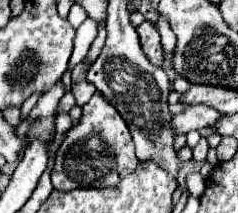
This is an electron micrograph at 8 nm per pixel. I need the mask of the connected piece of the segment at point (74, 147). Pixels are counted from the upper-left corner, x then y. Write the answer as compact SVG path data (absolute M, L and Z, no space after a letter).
M98 93L82 107L80 123L64 135L64 141L56 153L56 163L52 169L52 185L54 189L70 191L70 165L76 181L82 177L90 177L94 187L114 187L120 179L136 171L138 157L134 155L134 143L126 123L118 115L118 111L106 103L106 99Z

